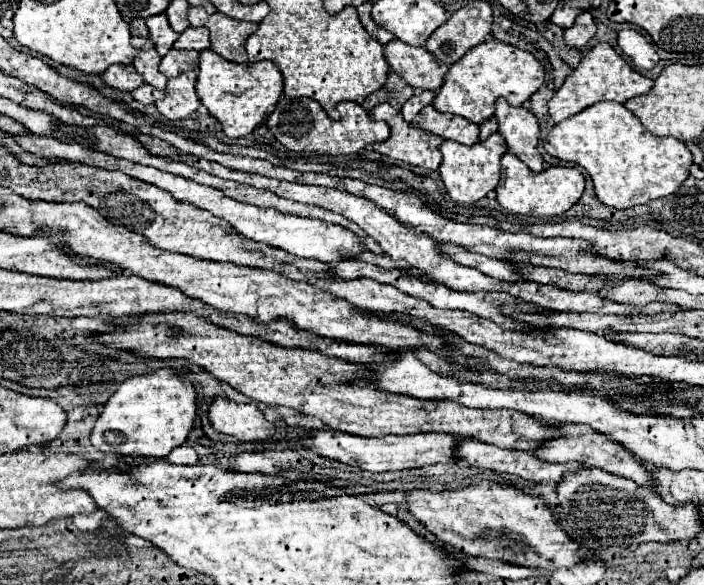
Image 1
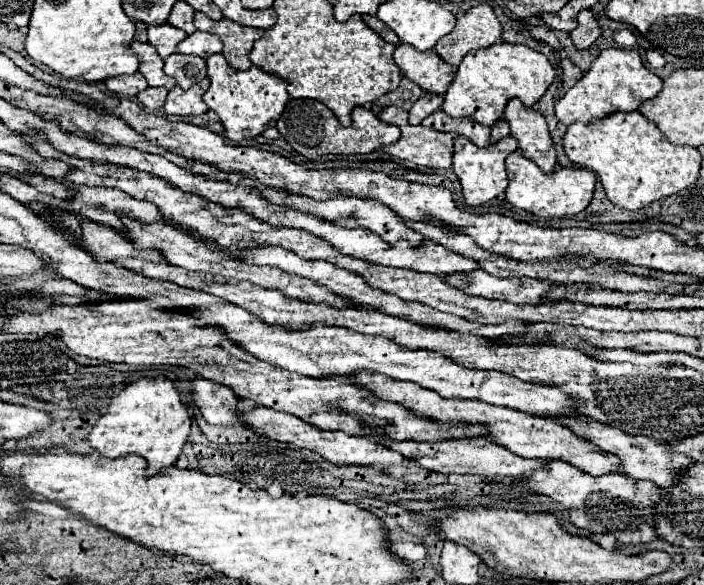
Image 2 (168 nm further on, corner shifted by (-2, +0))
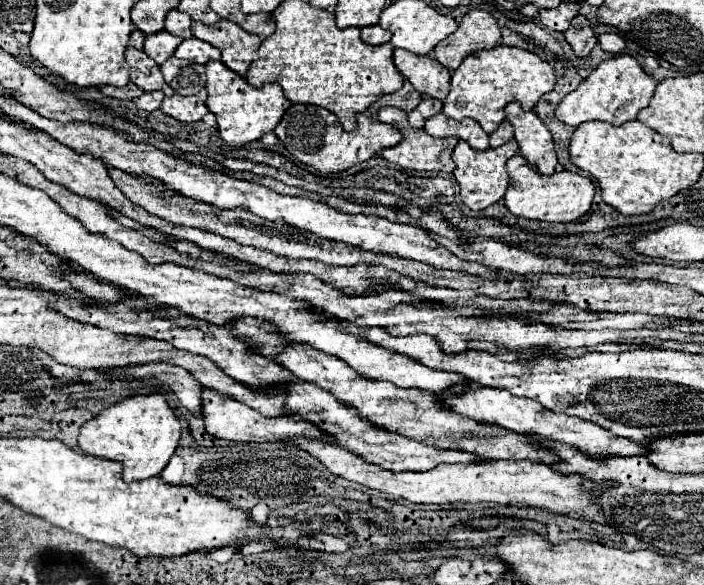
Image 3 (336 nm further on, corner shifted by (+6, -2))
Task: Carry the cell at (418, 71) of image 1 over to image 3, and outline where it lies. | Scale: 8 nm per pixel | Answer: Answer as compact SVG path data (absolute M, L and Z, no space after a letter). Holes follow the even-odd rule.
M406 49L394 51L394 63L398 71L416 87L424 97L434 97L444 101L450 91L452 73L442 67L430 55L416 55Z

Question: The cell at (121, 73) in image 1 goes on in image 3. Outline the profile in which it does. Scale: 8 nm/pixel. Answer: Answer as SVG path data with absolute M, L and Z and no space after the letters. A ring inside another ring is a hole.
M128 83L124 87L112 87L112 85L106 85L106 87L100 87L100 91L106 95L106 97L114 97L114 99L136 99L140 97L144 91L134 85L134 83Z

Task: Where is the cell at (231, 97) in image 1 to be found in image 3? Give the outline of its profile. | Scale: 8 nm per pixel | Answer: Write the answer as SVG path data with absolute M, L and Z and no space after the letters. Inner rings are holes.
M222 61L206 63L206 77L208 77L208 81L206 81L206 91L208 91L206 107L216 115L220 137L230 147L242 147L246 143L260 139L264 133L274 131L274 127L280 123L286 109L292 105L284 97L280 85L270 83L270 85L256 89L256 87L248 85L246 79L242 79L232 69L228 69Z

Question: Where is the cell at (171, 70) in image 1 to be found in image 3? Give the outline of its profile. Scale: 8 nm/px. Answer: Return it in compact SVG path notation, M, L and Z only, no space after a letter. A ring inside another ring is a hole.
M170 57L166 63L160 65L160 69L162 69L164 81L180 95L198 93L206 85L204 65Z

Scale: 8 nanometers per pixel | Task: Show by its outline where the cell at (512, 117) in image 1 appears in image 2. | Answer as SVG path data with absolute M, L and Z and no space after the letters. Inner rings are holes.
M510 99L508 105L506 105L506 111L504 111L504 119L510 123L510 135L518 139L518 149L524 157L532 159L544 173L552 173L556 169L556 151L554 151L554 145L552 145L552 139L548 135L548 125L546 125L546 119L530 109L530 107L524 107L520 99Z

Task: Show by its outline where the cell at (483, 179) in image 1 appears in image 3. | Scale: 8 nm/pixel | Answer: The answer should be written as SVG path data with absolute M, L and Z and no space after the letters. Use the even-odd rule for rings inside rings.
M510 139L498 149L486 149L486 151L474 151L466 141L460 141L452 153L452 159L456 163L454 177L460 185L460 199L462 203L472 211L482 211L490 207L492 203L500 201L510 185L510 177L506 171L506 161L510 157L518 155L518 143L516 139Z

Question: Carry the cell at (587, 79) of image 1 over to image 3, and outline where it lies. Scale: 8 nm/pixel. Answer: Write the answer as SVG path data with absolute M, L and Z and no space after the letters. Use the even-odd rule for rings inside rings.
M618 55L602 61L590 73L590 77L584 83L580 83L578 89L568 93L556 107L556 117L562 123L572 127L578 127L580 123L592 121L592 119L606 121L612 125L622 125L626 121L634 121L636 115L650 105L656 85L658 85L658 79L648 75L634 57Z

